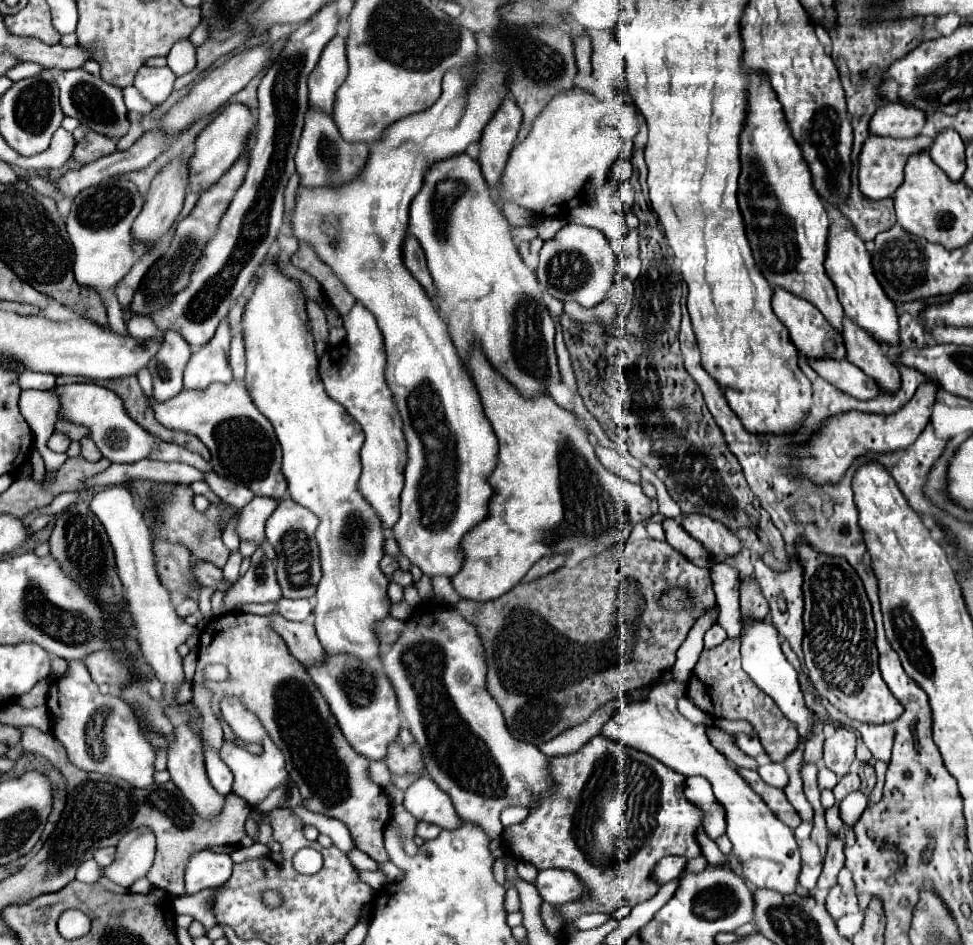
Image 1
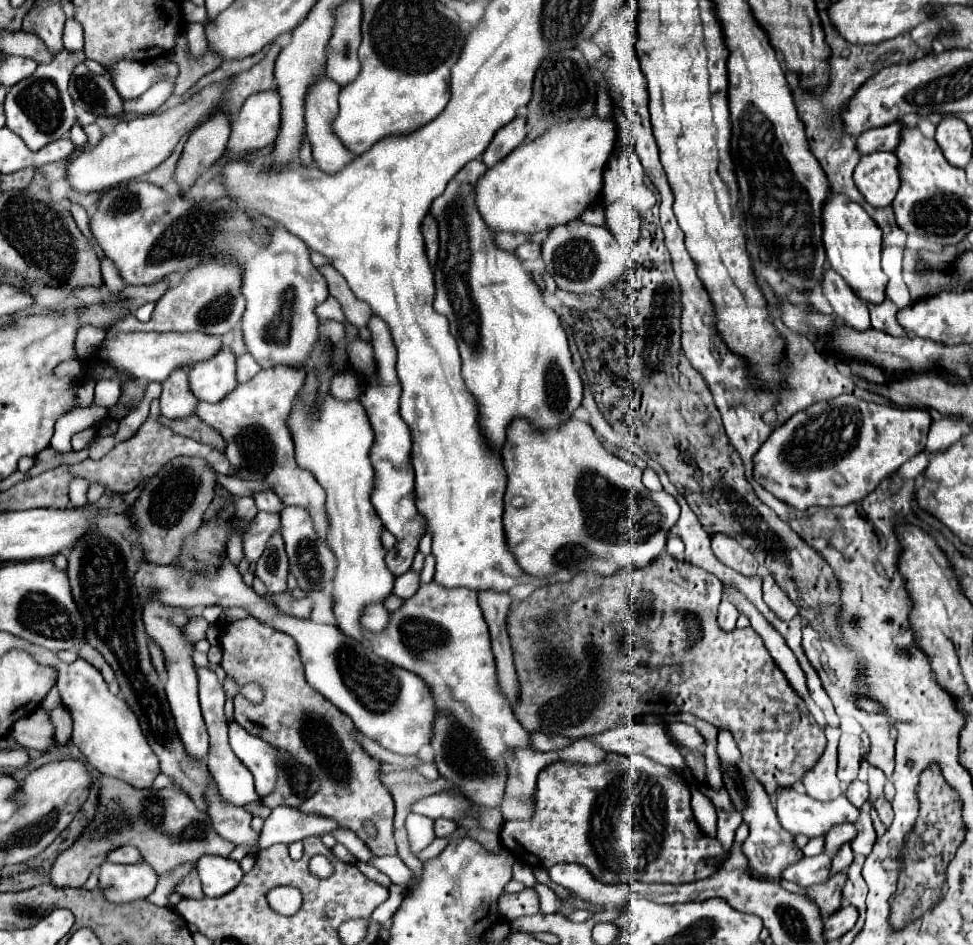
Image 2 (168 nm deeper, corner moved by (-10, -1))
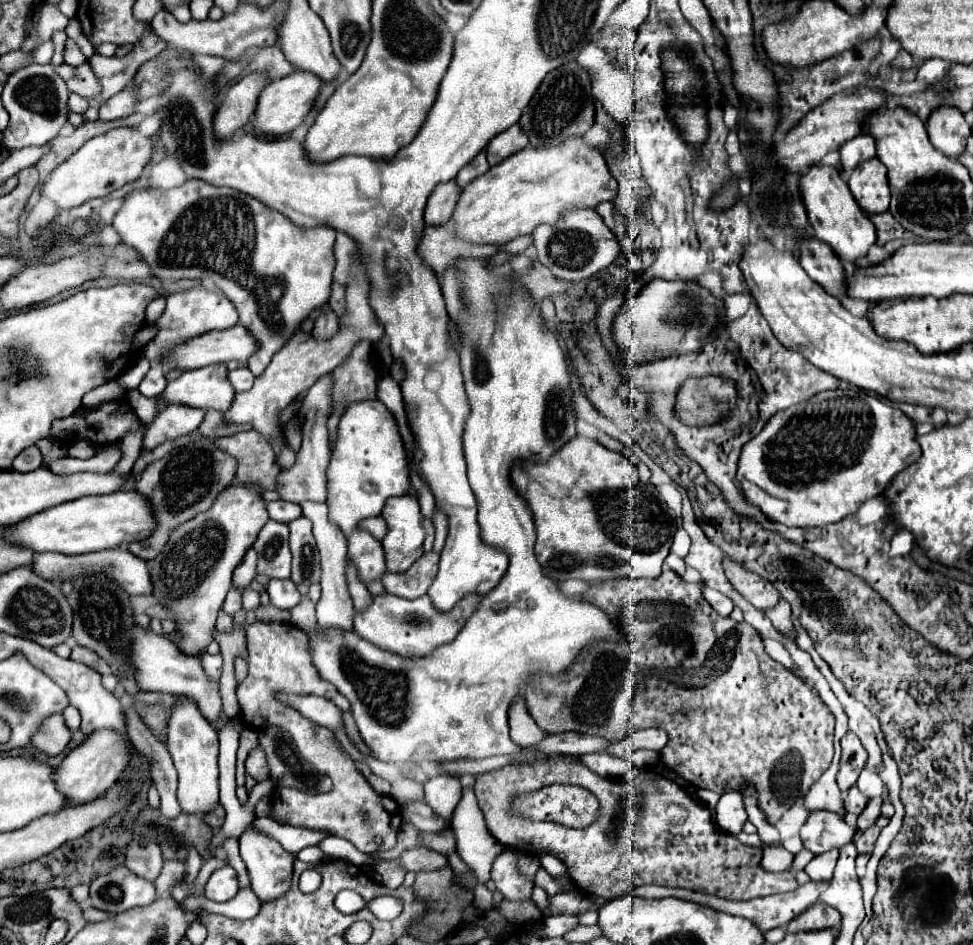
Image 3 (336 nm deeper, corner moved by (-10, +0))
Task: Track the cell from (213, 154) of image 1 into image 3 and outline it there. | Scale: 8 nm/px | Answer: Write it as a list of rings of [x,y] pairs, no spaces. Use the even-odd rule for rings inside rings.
[[[297,70],[297,72],[293,72],[293,74],[285,76],[285,78],[279,78],[279,80],[271,80],[271,84],[265,86],[263,92],[259,94],[257,108],[255,108],[253,116],[251,116],[253,128],[263,136],[289,134],[309,114],[309,110],[313,106],[313,100],[319,94],[319,86],[321,86],[321,80],[317,80],[317,76],[305,74],[301,70]]]

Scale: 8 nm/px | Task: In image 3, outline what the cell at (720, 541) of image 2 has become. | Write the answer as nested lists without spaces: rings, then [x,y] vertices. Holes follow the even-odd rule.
[[[723,556],[723,570],[727,574],[727,578],[733,582],[733,586],[749,600],[753,602],[757,608],[767,610],[771,606],[777,604],[779,600],[779,592],[773,586],[773,582],[769,584],[769,580],[761,578],[755,572],[749,572],[747,568],[743,568],[737,560]]]

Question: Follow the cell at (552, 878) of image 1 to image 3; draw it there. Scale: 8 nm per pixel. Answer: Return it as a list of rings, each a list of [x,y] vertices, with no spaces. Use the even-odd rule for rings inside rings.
[[[551,854],[541,856],[541,866],[543,866],[543,868],[545,868],[553,878],[567,876],[567,868],[565,868],[565,864],[561,864],[561,860],[557,860],[557,858],[551,856]]]

